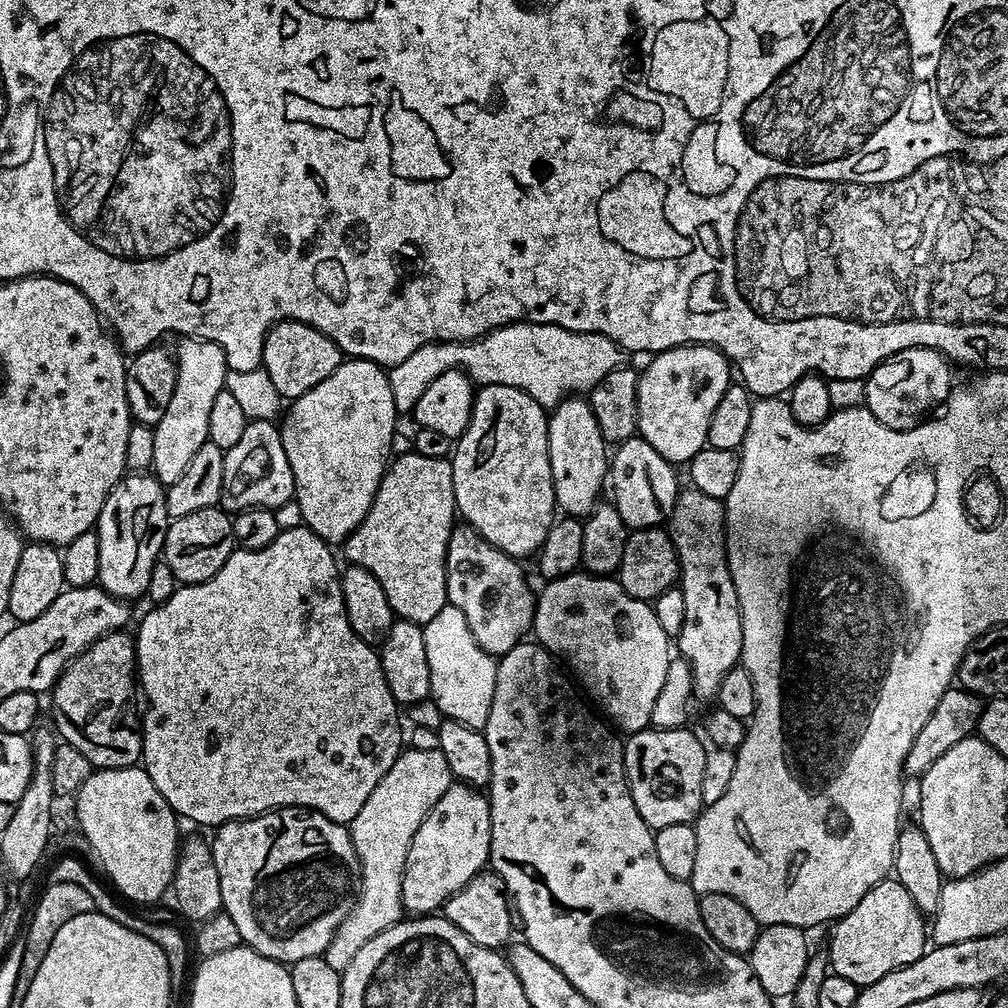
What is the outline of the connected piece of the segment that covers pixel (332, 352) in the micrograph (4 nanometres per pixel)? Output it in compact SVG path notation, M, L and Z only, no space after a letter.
M280 320L266 334L264 339L264 359L262 367L266 370L266 374L270 374L278 394L288 402L297 400L302 394L306 394L306 390L310 390L314 386L318 386L318 382L322 382L322 378L330 378L330 374L334 374L334 370L338 370L338 366L342 363L342 353L340 348L326 334L322 334L316 328L311 328L308 324L303 324L297 320Z

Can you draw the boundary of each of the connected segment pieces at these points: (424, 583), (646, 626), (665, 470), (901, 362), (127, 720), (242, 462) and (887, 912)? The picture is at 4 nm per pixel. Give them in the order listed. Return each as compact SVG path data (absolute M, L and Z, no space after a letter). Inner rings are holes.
M408 450L405 456L398 456L389 463L366 518L362 518L360 525L343 541L342 549L352 559L349 561L355 567L364 568L374 574L374 578L378 578L382 590L386 590L386 598L393 613L399 619L423 626L448 603L446 554L448 539L458 516L454 498L454 474L451 459L443 456L426 458L426 454L418 454L415 450Z
M587 570L560 576L557 580L547 581L543 586L545 588L541 592L539 589L536 596L536 613L532 615L531 631L534 636L536 632L535 639L549 652L558 656L560 652L559 659L564 659L576 671L585 690L604 707L603 715L613 725L620 724L621 733L631 734L649 727L650 713L654 711L654 702L662 690L670 659L670 637L658 623L653 605L649 601L626 594L619 579L598 576Z
M638 434L615 445L610 456L610 488L615 507L622 510L629 529L654 528L669 519L676 505L677 469ZM616 499L616 500L615 500ZM664 520L664 521L663 521Z
M912 347L883 360L865 379L865 407L874 418L892 430L914 429L932 408L943 405L952 391L951 363L932 348Z
M127 631L107 632L101 640L95 640L80 655L68 661L56 684L50 689L52 696L52 720L59 739L73 744L90 758L93 769L131 768L141 759L144 738L138 727L138 716L132 713L132 691L138 688L138 669L136 666L136 645Z
M253 420L242 430L242 438L233 448L224 453L224 469L222 470L222 494L219 507L229 514L244 512L247 508L270 508L280 510L284 503L293 499L296 487L294 474L290 470L290 462L286 462L286 450L282 450L280 429L270 420Z
M894 878L876 884L850 910L831 925L832 937L828 940L826 955L831 971L842 978L850 978L857 986L870 982L878 982L890 970L898 970L902 966L910 966L910 962L918 962L918 958L926 950L926 920L914 906L914 898L906 894L906 886L902 886Z

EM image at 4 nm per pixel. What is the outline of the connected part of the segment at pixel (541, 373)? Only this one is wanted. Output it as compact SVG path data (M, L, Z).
M517 322L495 328L475 342L437 342L423 344L410 358L391 365L387 369L390 394L394 394L397 413L411 413L418 398L438 378L438 374L451 368L463 369L477 385L497 384L514 386L545 410L551 410L573 394L591 393L592 387L610 370L625 363L626 353L619 344L597 332L575 332L557 324Z

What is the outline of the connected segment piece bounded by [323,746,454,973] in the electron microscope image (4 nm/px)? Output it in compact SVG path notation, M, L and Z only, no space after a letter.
M405 747L394 766L382 774L382 782L374 786L362 810L358 810L352 823L347 825L356 857L360 859L360 878L348 917L337 926L330 946L324 951L324 960L330 962L334 970L343 973L344 968L350 966L350 958L354 958L374 934L382 934L382 930L394 926L402 918L402 874L410 842L426 814L430 814L434 802L446 794L453 782L446 754L442 754L440 748L418 750Z

